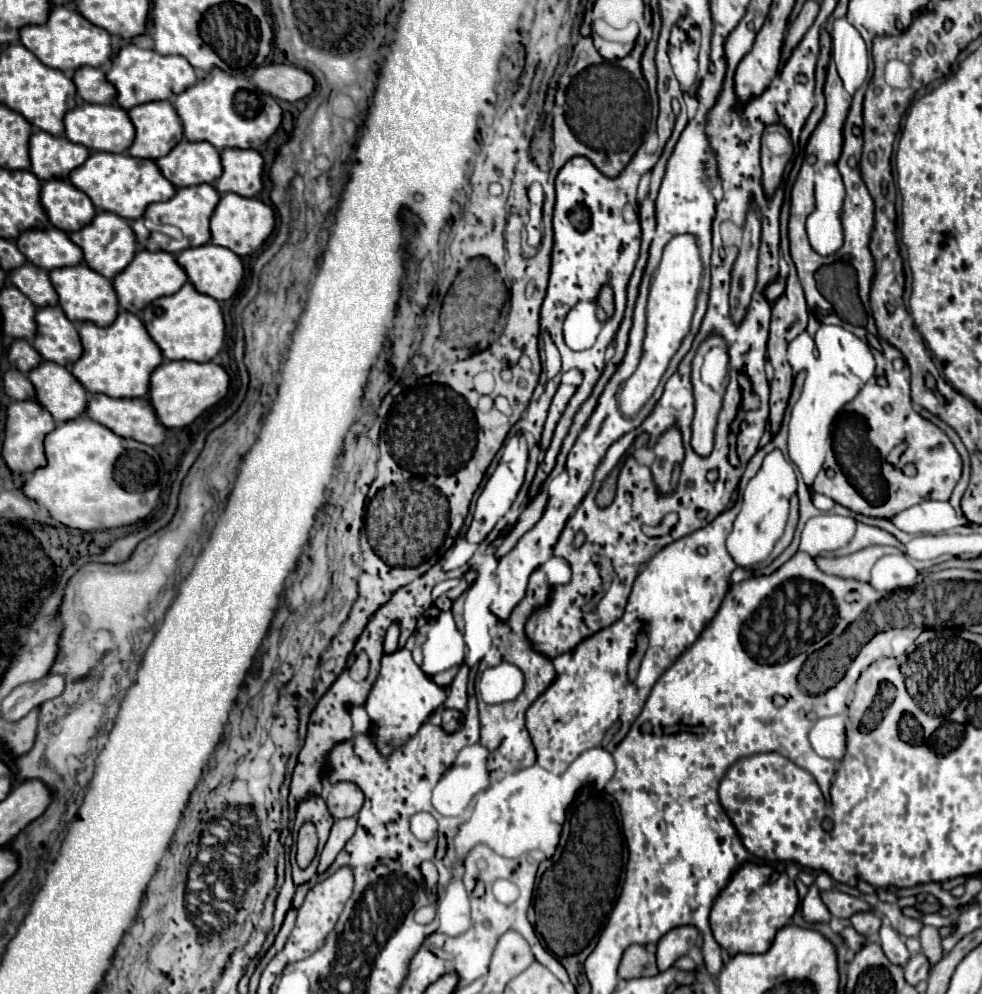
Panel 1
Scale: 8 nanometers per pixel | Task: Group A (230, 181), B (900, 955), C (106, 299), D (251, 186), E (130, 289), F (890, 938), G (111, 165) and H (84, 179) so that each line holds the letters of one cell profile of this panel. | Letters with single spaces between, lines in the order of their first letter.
A D
B F
C
E
G H

